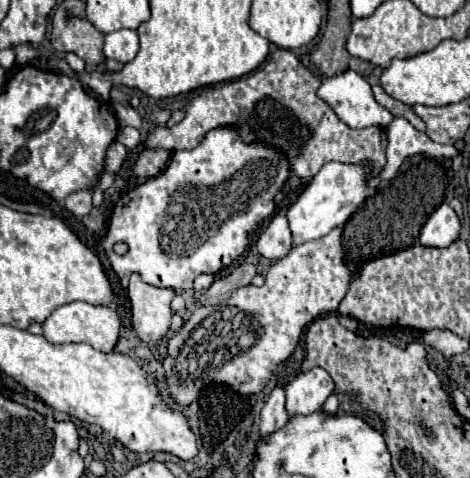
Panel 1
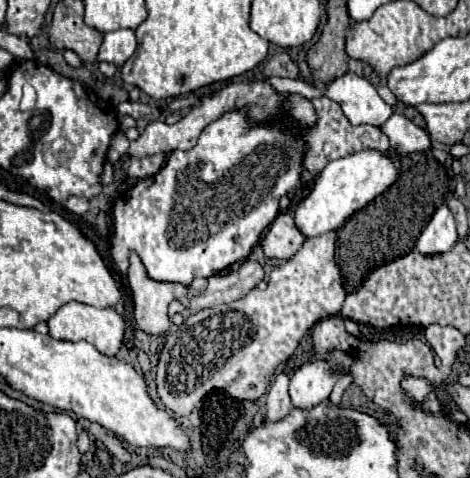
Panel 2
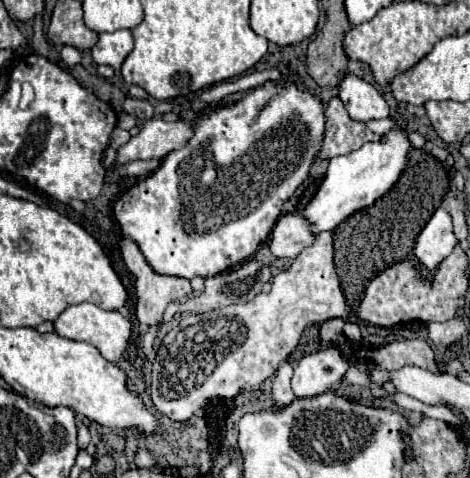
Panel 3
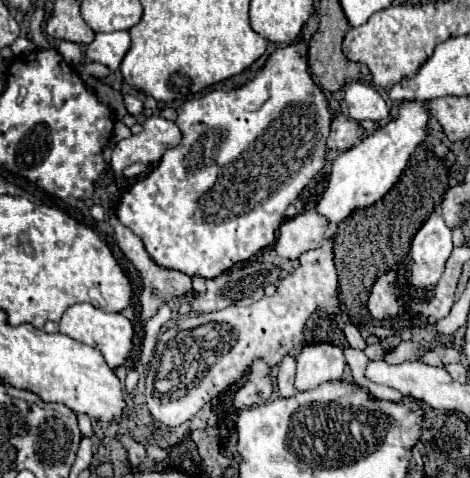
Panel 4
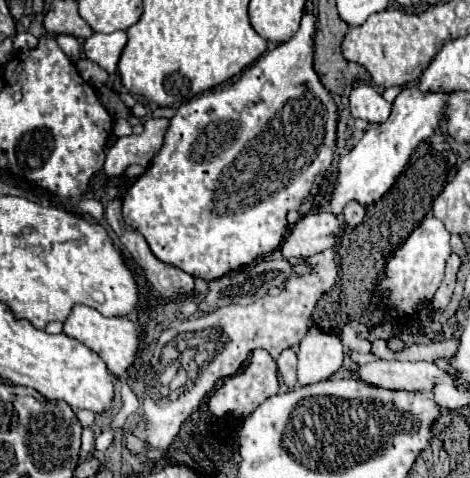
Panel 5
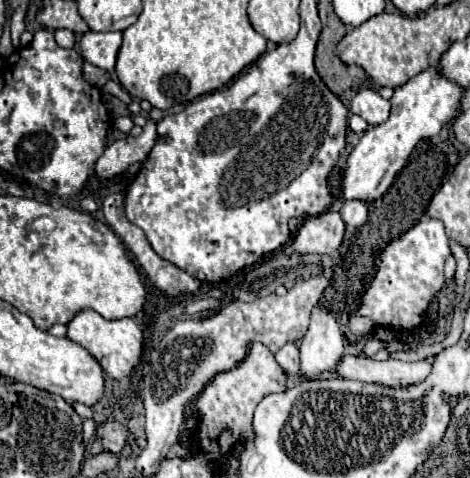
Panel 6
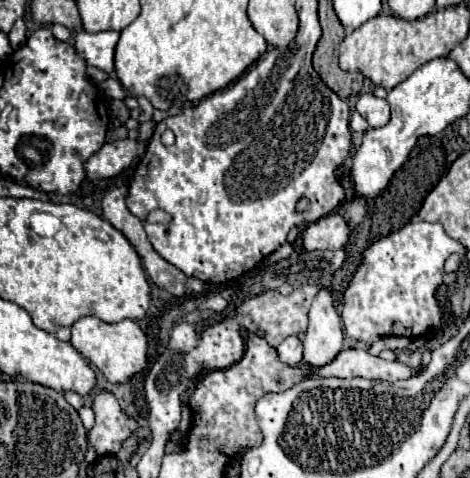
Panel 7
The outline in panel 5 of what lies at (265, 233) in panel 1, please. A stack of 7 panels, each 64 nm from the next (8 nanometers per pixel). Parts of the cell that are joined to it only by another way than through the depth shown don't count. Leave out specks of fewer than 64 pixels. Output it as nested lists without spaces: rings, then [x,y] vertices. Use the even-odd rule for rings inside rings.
[[[310,210],[294,226],[288,228],[286,238],[280,244],[284,258],[306,258],[336,244],[342,220],[328,210]]]

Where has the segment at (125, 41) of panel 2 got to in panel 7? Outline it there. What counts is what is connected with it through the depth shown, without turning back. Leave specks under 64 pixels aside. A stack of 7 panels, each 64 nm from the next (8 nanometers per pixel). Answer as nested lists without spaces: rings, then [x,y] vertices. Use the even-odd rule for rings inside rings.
[[[80,30],[76,34],[76,52],[86,60],[86,64],[112,74],[114,50],[116,50],[118,38],[120,38],[120,32],[114,32],[114,30],[96,32],[96,34]]]

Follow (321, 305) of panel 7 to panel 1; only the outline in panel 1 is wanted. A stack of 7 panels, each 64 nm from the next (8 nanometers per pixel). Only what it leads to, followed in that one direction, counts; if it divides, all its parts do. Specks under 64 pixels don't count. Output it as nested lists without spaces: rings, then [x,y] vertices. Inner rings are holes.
[[[314,368],[310,372],[298,374],[286,386],[286,408],[290,416],[308,416],[318,412],[326,398],[332,394],[334,382],[326,370]]]

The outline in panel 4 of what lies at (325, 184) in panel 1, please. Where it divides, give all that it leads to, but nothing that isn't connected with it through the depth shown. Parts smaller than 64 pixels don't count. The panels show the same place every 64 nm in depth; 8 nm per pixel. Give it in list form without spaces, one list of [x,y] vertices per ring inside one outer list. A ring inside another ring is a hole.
[[[404,102],[398,118],[390,120],[380,130],[370,132],[358,146],[338,154],[338,158],[332,162],[328,186],[314,206],[314,210],[328,220],[330,228],[338,226],[354,210],[372,206],[392,188],[392,184],[396,184],[408,164],[410,154],[426,138],[426,122],[428,110],[422,102]]]

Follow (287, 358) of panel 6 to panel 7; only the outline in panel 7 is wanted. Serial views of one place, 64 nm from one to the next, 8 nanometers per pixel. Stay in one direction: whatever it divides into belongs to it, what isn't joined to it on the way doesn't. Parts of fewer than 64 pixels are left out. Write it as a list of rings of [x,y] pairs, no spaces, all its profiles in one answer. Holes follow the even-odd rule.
[[[288,336],[278,348],[276,348],[280,362],[288,366],[298,366],[302,362],[302,342],[296,336]]]

